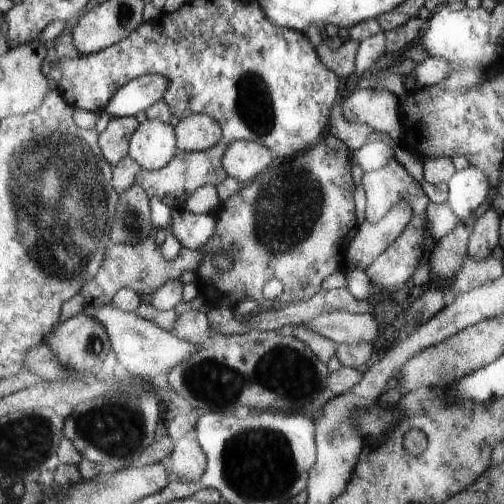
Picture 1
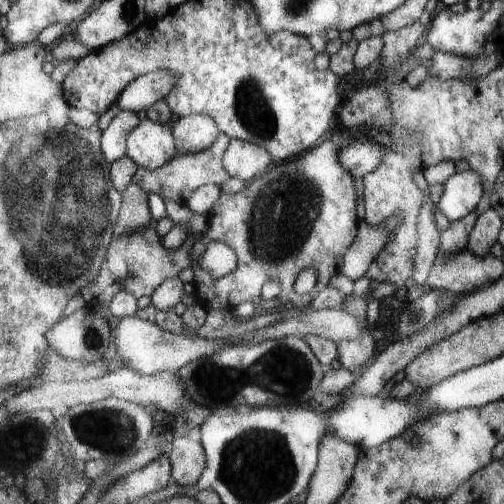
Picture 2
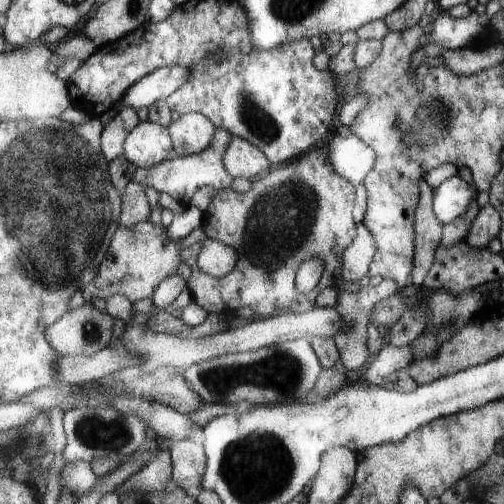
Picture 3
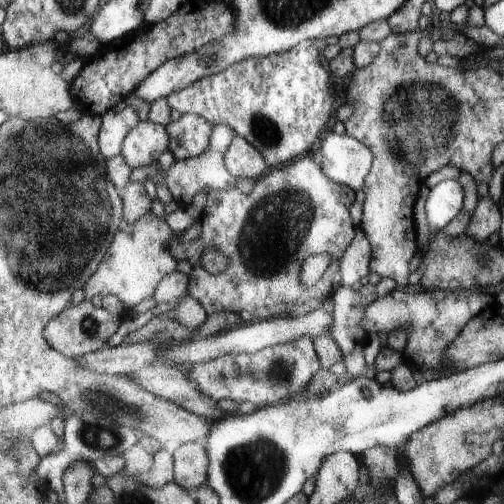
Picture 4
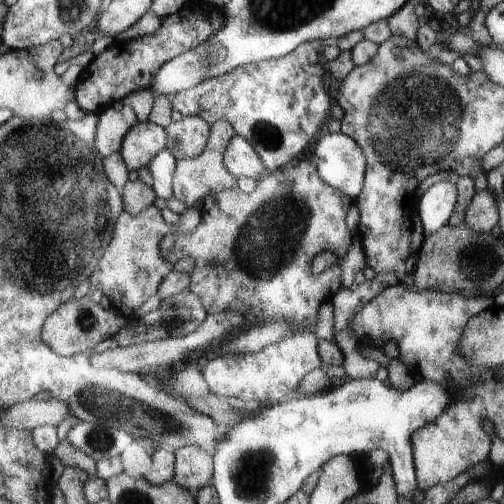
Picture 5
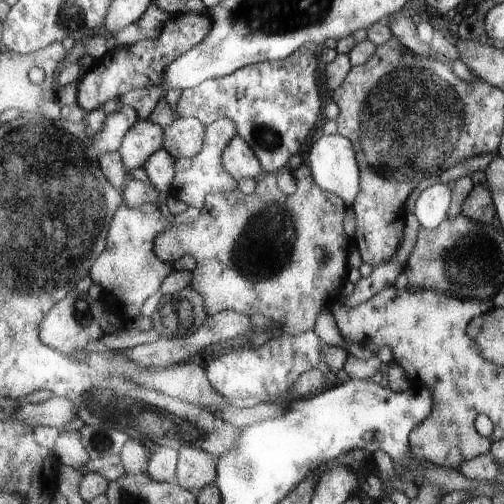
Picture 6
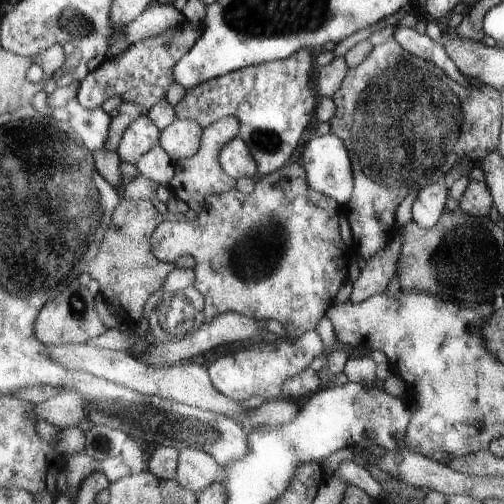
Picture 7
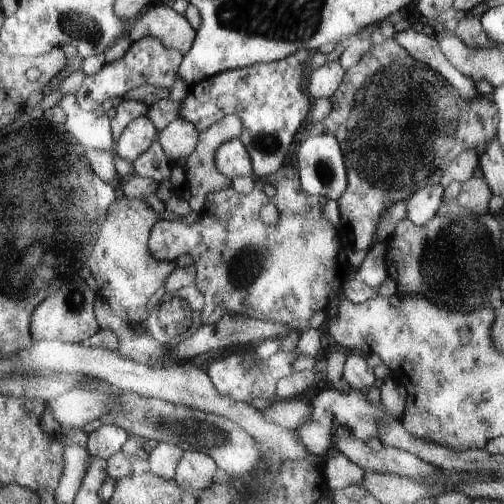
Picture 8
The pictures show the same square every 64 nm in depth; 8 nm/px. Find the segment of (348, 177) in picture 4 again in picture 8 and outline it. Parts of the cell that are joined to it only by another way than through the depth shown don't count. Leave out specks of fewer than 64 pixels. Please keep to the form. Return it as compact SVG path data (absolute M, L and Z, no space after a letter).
M323 134L317 138L303 138L303 142L295 148L295 160L297 170L301 174L301 186L311 196L323 196L331 198L335 202L341 200L341 196L347 190L347 162L345 162L345 150L341 148L339 138Z

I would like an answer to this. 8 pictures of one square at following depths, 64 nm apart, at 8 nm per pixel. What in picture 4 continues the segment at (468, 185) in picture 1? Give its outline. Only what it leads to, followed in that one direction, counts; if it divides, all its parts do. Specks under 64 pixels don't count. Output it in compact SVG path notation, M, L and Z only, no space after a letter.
M439 178L429 184L429 194L425 198L425 224L429 234L437 234L449 224L463 206L463 190L457 180Z

